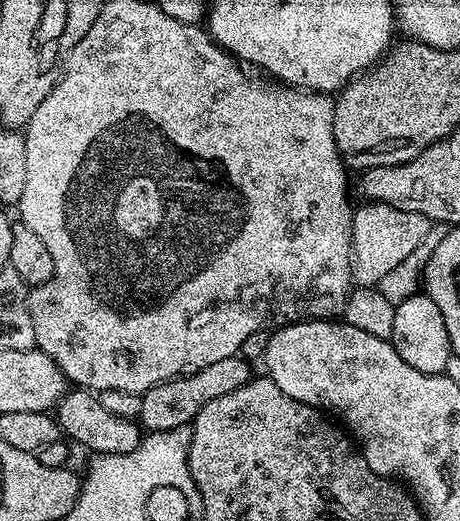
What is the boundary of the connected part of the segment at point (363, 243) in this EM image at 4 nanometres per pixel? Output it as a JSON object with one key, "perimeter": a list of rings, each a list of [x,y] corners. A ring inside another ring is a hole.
{"perimeter":[[[370,201],[356,206],[351,216],[351,253],[353,266],[352,280],[361,287],[374,287],[379,284],[389,269],[394,269],[429,232],[431,220],[421,213],[409,213],[405,209],[397,209],[388,203]]]}

